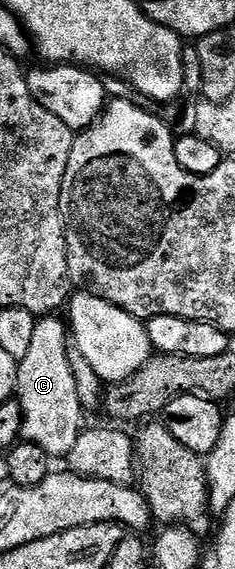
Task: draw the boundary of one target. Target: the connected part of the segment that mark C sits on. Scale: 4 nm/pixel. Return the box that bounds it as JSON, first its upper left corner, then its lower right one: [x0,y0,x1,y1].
[17,315,85,459]

